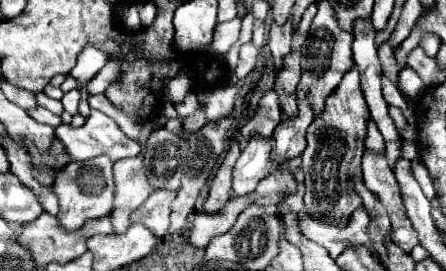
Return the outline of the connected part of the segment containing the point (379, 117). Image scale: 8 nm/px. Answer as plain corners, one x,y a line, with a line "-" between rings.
359,19
355,21
353,25
353,61
355,65
359,67
359,73
361,73
361,89
363,89
363,97
367,101
367,107
369,107
369,115
371,119
377,123
383,139
385,139
385,157
389,161
389,165
393,167
395,161
399,159
399,149
401,149
401,135
397,133
389,113
387,113
387,103
383,101
383,95
381,95
381,63
379,63
379,57
377,57
377,47
375,47
375,29
371,25
371,19

